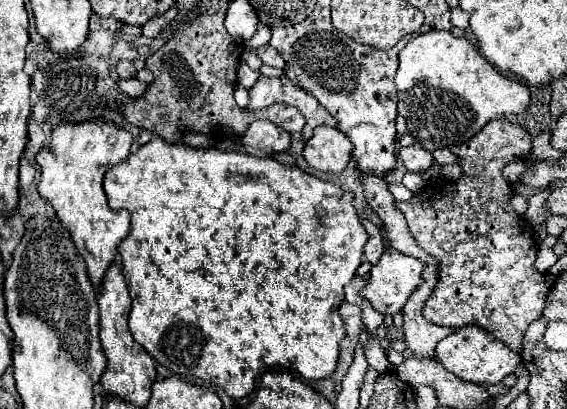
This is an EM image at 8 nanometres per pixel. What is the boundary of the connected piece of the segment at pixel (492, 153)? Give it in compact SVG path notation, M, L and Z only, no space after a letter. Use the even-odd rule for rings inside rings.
M495 119L471 141L455 147L453 153L461 157L463 177L459 181L431 181L411 201L397 203L415 241L441 263L439 281L423 307L423 317L435 325L451 329L477 325L519 353L527 327L543 317L549 289L545 287L545 275L535 269L539 253L535 231L529 221L517 215L511 207L509 201L513 197L513 189L501 177L501 169L513 161L527 159L527 153L531 153L531 135L519 125Z

